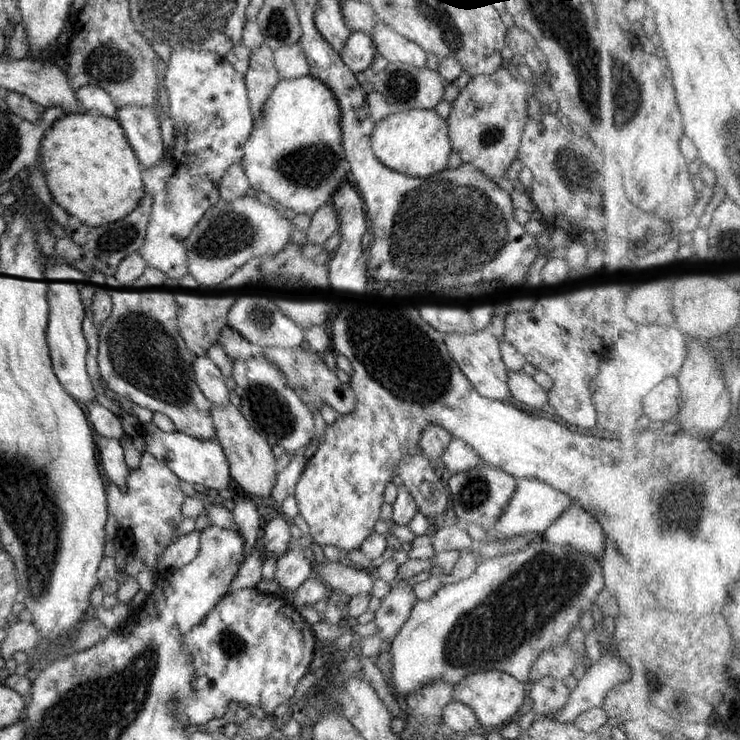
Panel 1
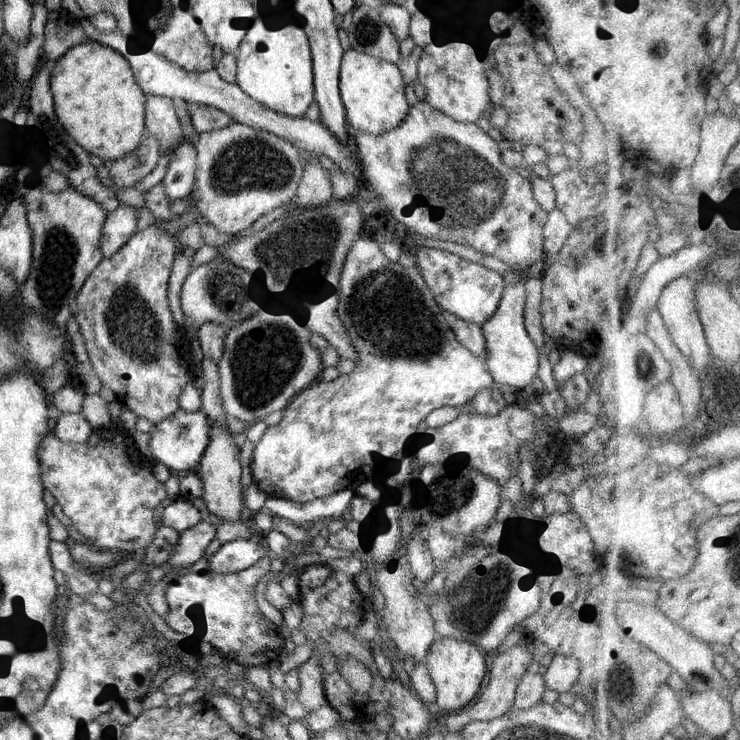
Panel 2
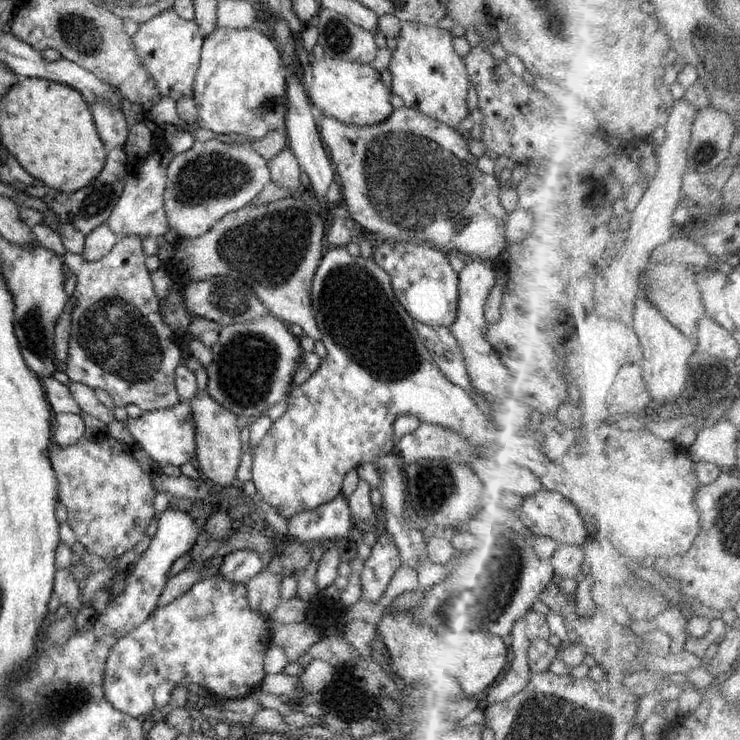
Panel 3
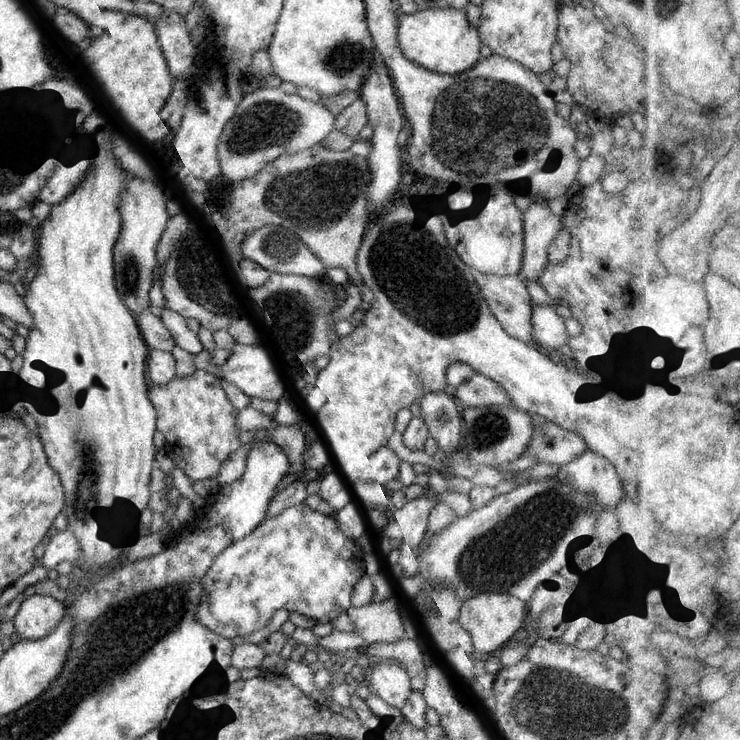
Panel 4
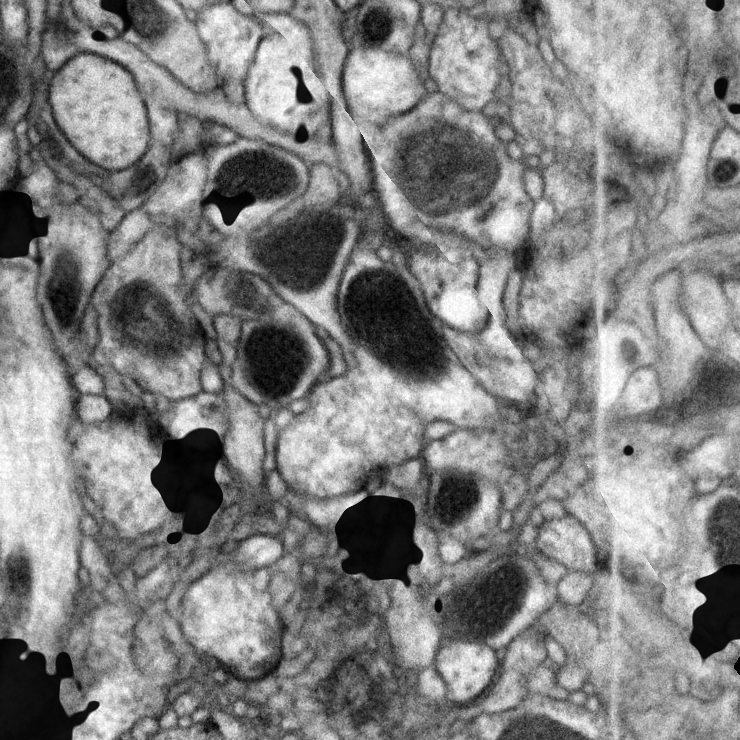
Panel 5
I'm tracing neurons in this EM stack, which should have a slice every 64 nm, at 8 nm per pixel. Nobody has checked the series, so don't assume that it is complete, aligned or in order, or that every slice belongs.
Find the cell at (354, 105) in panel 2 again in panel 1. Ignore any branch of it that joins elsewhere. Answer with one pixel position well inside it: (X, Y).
(418, 142)

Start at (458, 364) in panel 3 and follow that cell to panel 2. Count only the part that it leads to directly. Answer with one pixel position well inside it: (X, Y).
(470, 334)

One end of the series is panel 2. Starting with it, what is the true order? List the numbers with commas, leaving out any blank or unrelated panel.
2, 5, 3, 4, 1

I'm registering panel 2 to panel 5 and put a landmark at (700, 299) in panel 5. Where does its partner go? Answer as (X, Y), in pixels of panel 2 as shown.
(709, 306)

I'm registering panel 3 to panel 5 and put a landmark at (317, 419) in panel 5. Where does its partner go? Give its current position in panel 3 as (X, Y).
(292, 423)

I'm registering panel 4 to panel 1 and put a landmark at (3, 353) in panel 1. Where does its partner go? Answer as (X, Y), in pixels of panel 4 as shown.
(67, 270)

